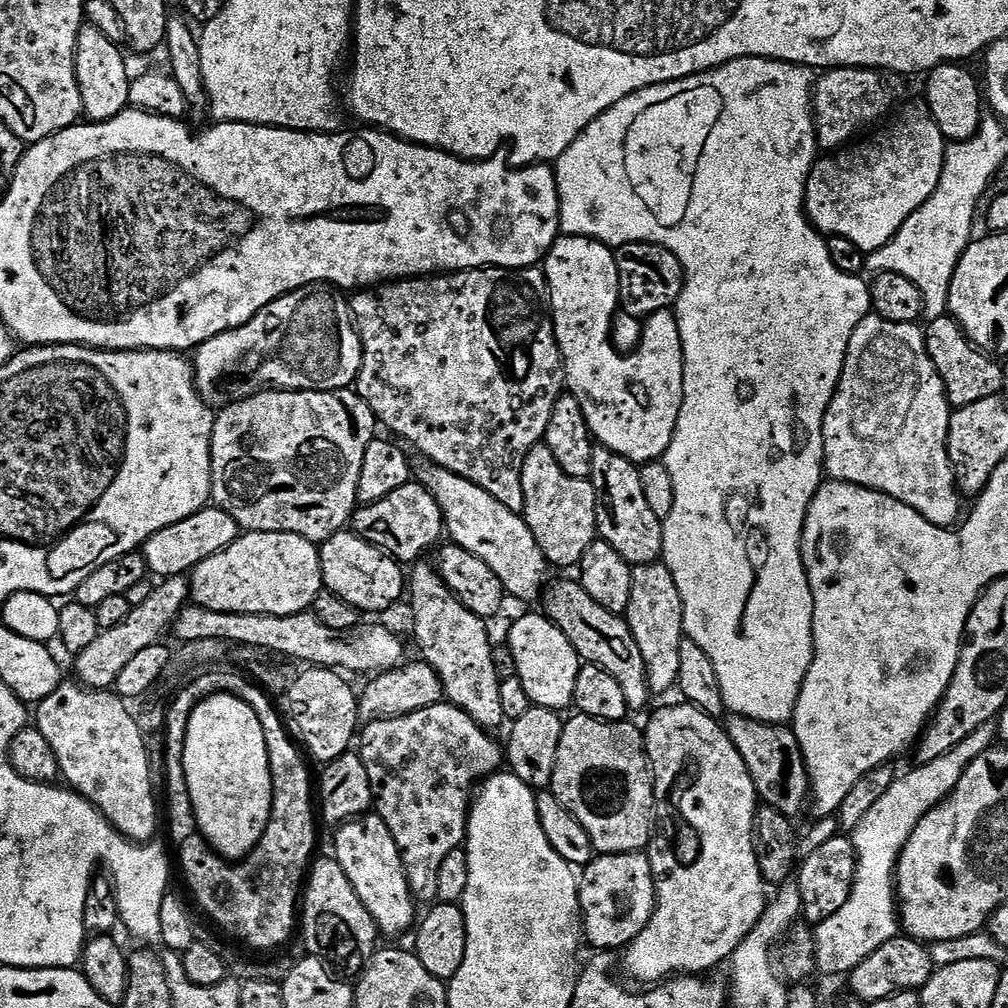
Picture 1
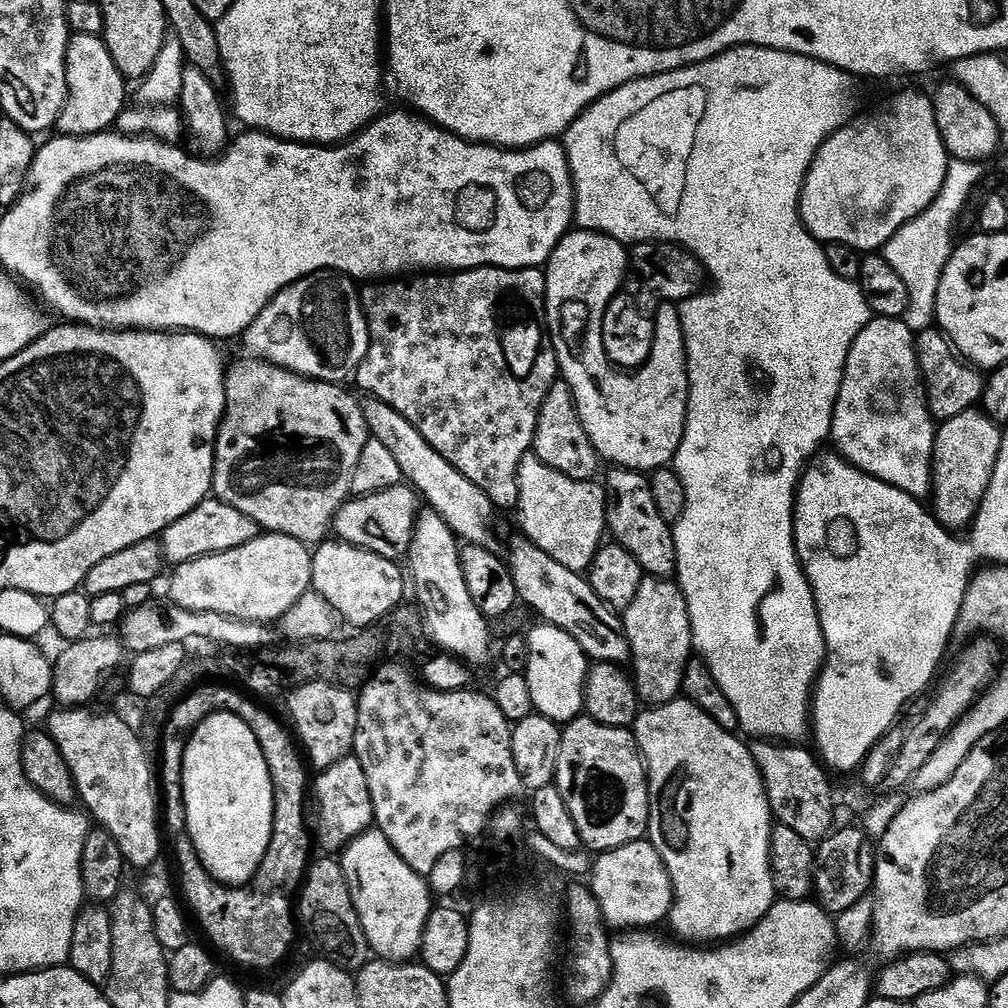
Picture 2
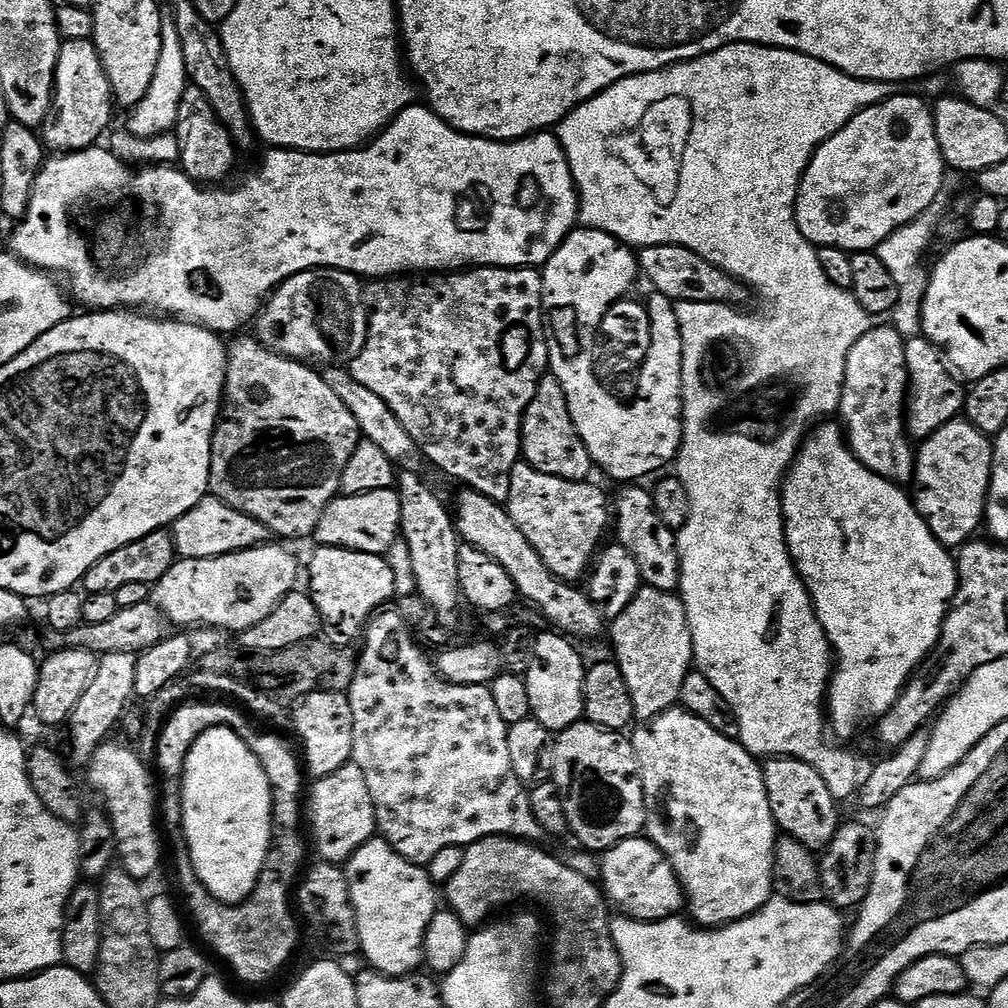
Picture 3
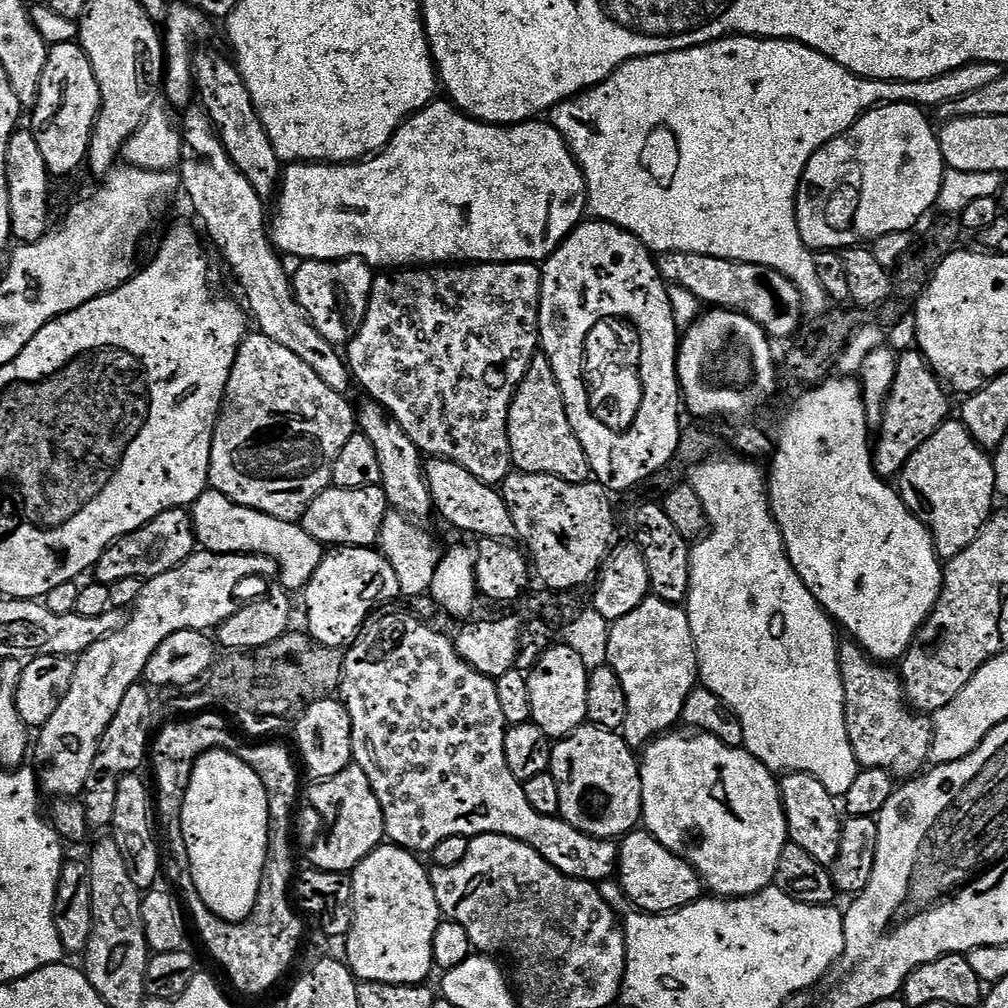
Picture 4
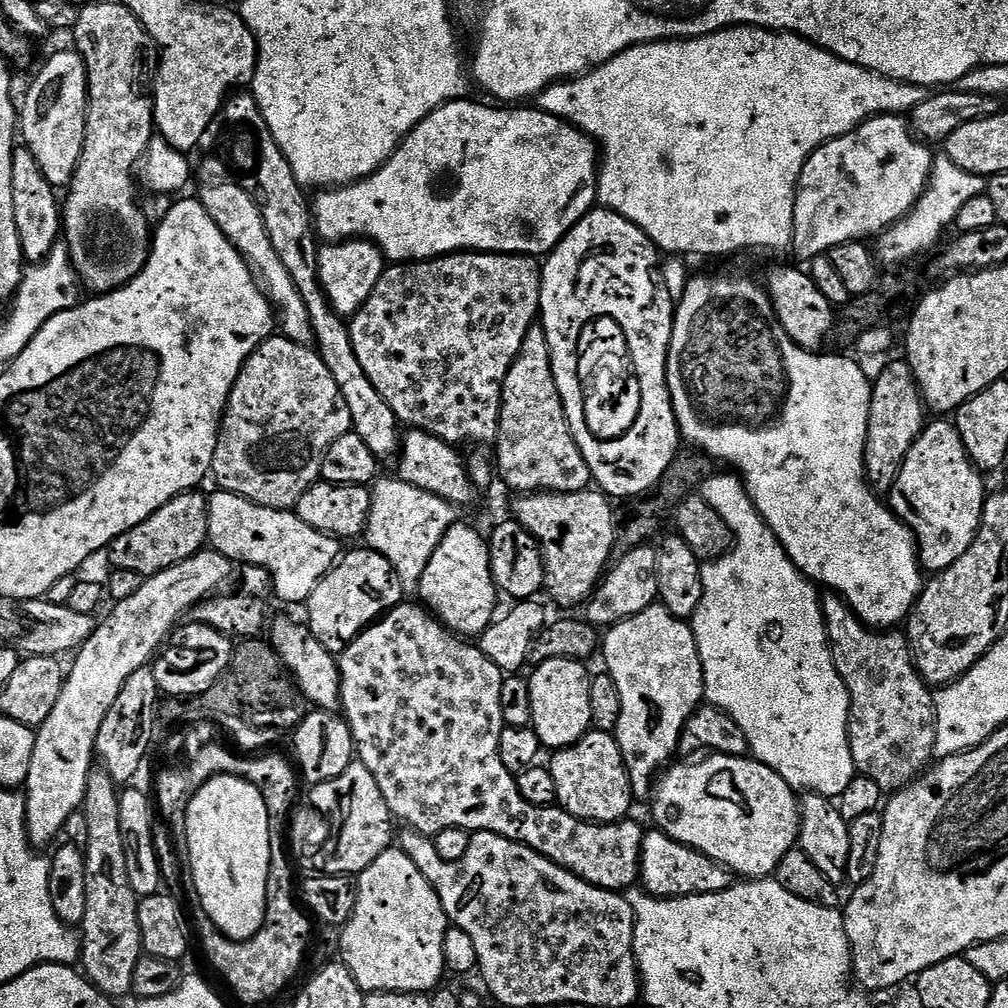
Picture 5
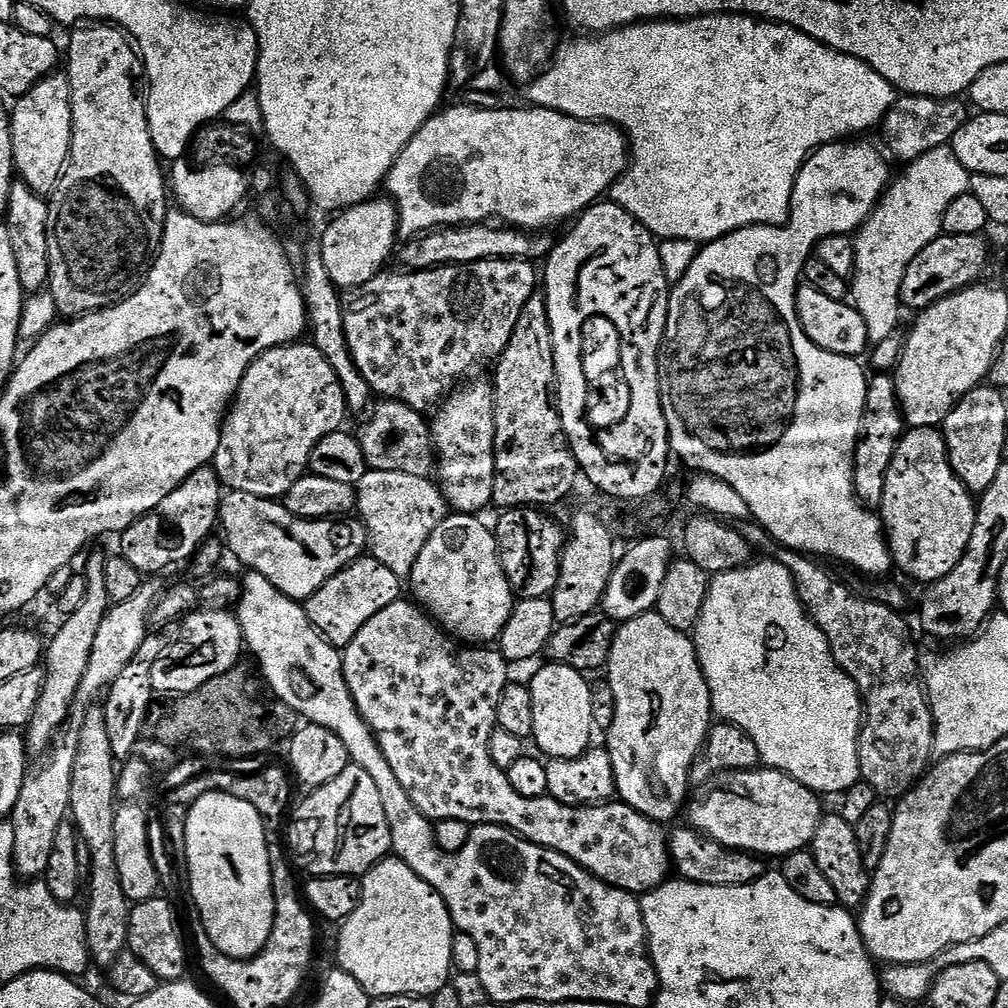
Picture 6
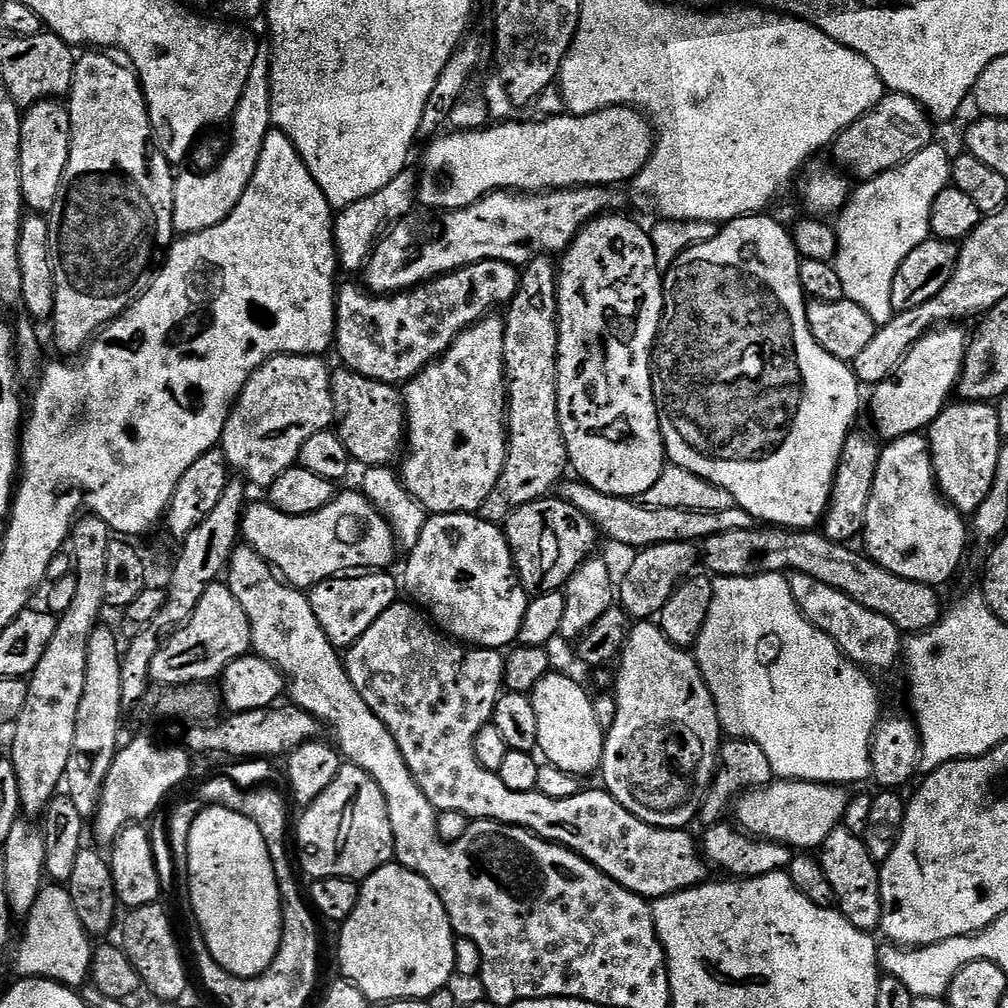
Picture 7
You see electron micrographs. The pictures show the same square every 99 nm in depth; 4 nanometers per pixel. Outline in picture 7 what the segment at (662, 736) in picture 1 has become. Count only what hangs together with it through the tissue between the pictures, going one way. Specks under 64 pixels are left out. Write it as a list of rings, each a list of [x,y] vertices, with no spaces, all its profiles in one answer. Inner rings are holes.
[[[777,779],[763,788],[745,791],[735,801],[735,823],[743,831],[762,840],[787,844],[793,850],[816,850],[835,828],[841,827],[849,799],[849,789],[838,784]]]

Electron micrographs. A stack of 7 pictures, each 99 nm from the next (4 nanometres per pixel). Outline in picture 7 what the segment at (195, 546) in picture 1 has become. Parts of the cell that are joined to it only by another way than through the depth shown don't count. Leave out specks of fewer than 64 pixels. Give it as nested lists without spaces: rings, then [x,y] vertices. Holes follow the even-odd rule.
[[[363,491],[343,492],[333,496],[329,504],[322,506],[322,510],[305,516],[291,516],[279,512],[267,502],[249,503],[242,517],[242,536],[247,547],[255,550],[263,560],[267,560],[292,587],[301,590],[311,590],[323,580],[331,580],[341,574],[352,574],[357,570],[391,569],[391,564],[396,560],[398,541],[389,519],[365,496]]]

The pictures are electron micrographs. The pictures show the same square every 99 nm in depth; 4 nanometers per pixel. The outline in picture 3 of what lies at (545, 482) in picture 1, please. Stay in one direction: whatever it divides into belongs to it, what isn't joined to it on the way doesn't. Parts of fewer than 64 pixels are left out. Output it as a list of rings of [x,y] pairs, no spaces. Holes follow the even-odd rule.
[[[517,462],[510,478],[510,494],[506,501],[510,518],[514,518],[514,526],[526,534],[526,542],[538,550],[542,562],[552,571],[558,580],[569,582],[579,581],[579,576],[589,571],[598,549],[600,539],[604,536],[604,527],[610,524],[610,500],[604,497],[600,488],[595,488],[592,482],[582,480],[567,480],[550,474],[542,474],[527,462]]]

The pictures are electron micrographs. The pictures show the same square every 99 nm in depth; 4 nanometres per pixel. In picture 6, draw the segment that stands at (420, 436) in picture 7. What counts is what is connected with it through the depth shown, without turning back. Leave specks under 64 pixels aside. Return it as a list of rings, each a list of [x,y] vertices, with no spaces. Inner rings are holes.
[[[476,380],[473,384],[467,384],[468,383],[465,383],[463,386],[457,387],[455,391],[449,395],[448,399],[445,400],[443,404],[439,405],[438,411],[435,413],[435,415],[437,414],[436,421],[433,419],[430,427],[432,429],[432,443],[438,457],[438,476],[440,472],[440,478],[438,477],[438,480],[439,483],[443,485],[442,491],[445,499],[457,513],[480,514],[480,511],[482,511],[487,504],[491,505],[494,500],[492,491],[494,490],[494,478],[496,477],[496,394],[493,385],[489,383],[489,381],[488,384],[484,380]]]

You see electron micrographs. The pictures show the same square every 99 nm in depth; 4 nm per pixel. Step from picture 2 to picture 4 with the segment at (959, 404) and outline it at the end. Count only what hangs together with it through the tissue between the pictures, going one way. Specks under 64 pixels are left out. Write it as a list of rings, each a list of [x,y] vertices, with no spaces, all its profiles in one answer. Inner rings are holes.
[[[909,350],[897,355],[894,382],[878,425],[880,437],[877,440],[875,437],[872,454],[872,464],[883,480],[899,477],[910,454],[914,454],[914,450],[918,450],[918,446],[922,446],[922,442],[926,442],[926,438],[930,438],[930,434],[934,434],[934,430],[949,419],[948,396],[949,389],[922,353]]]

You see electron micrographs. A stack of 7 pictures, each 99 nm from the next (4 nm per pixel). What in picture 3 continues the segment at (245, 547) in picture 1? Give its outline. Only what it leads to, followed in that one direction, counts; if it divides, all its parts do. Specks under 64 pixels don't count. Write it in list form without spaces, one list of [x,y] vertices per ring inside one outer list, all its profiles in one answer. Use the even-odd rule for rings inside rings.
[[[265,542],[246,552],[231,552],[225,556],[215,556],[209,560],[177,559],[172,568],[160,579],[150,592],[151,603],[155,604],[173,625],[176,624],[224,624],[233,634],[247,630],[249,624],[257,624],[287,592],[296,584],[296,560],[280,544]]]

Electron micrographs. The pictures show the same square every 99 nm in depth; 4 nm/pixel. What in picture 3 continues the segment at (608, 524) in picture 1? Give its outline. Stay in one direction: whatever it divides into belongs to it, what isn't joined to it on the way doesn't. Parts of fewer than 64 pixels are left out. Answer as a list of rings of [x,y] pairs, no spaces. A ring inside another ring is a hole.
[[[624,486],[620,497],[614,500],[615,539],[630,554],[634,554],[634,562],[638,562],[641,581],[647,587],[663,592],[676,592],[680,587],[680,547],[676,544],[677,533],[662,518],[658,518],[658,510],[654,506],[651,491],[644,486]]]

